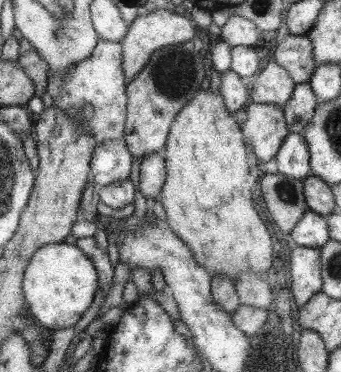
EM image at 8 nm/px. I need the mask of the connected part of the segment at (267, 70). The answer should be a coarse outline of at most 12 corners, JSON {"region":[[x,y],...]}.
{"region":[[271,60],[259,73],[254,103],[285,107],[296,85]]}

